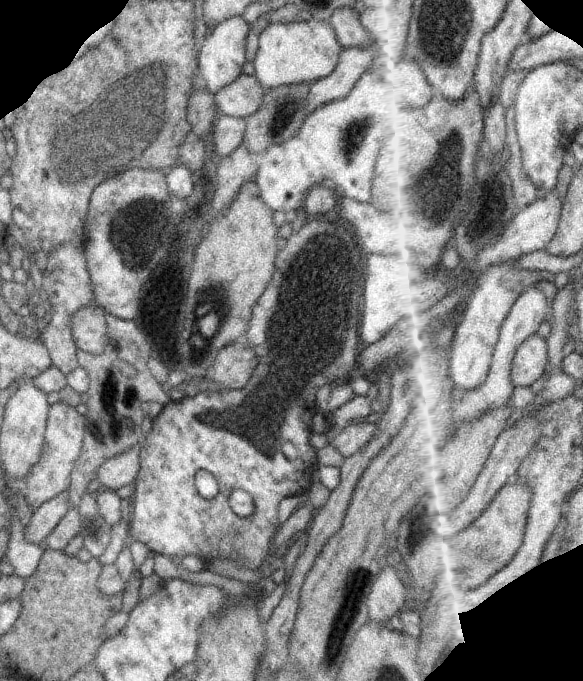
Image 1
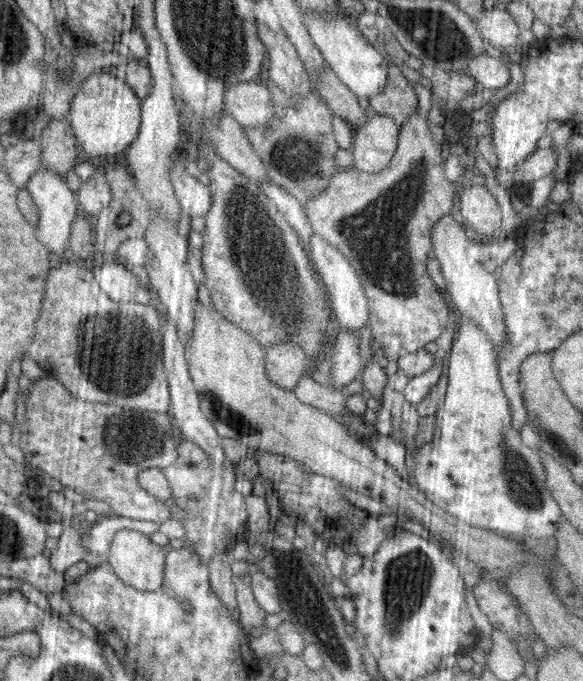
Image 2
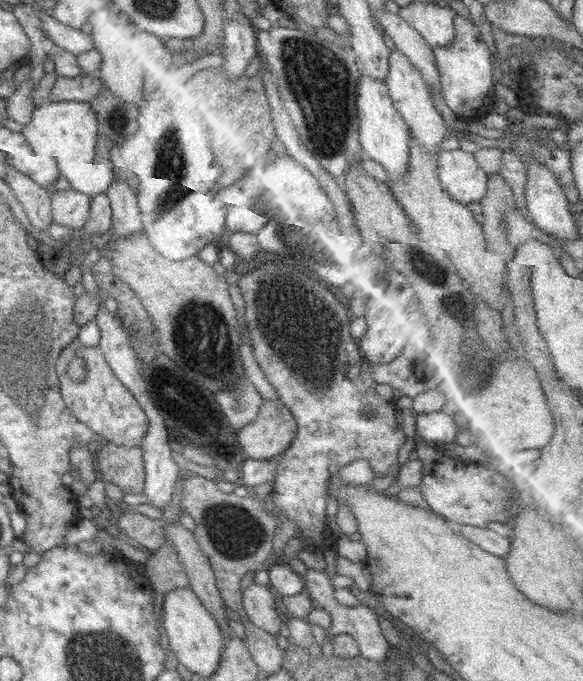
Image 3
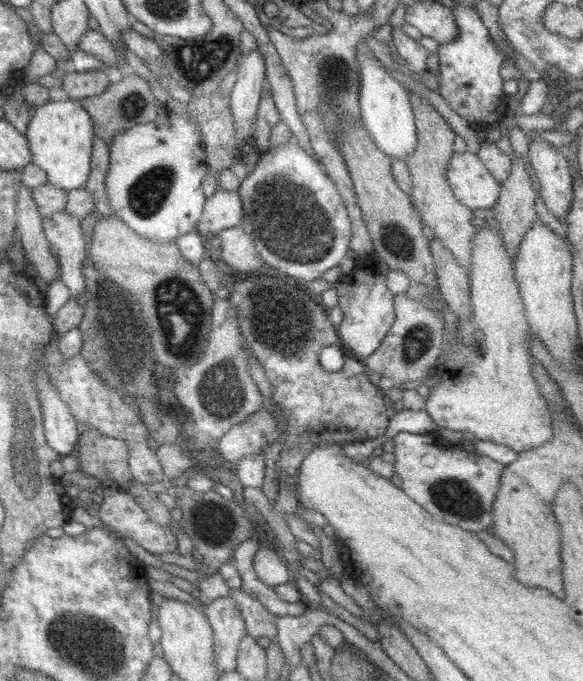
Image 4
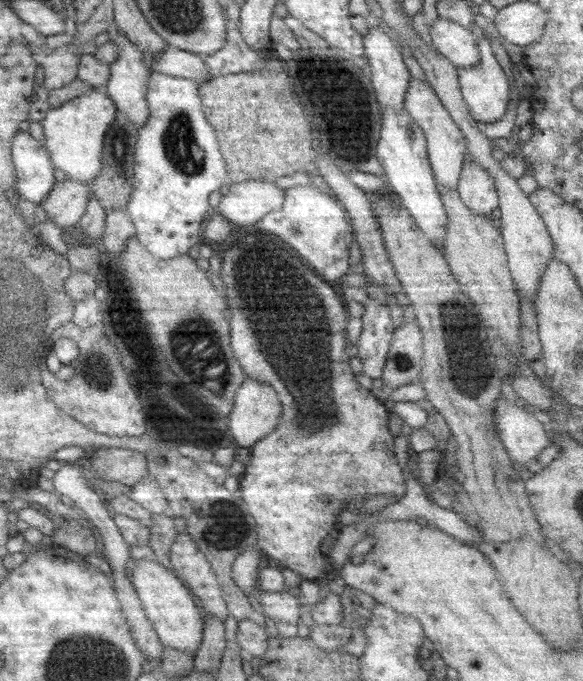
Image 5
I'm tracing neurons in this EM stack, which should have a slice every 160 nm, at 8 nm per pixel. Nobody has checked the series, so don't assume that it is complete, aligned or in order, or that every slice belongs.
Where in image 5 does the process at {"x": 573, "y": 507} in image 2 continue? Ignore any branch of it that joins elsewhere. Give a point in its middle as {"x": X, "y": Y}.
{"x": 524, "y": 437}

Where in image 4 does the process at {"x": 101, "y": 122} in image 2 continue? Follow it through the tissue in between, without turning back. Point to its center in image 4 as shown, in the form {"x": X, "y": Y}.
{"x": 61, "y": 135}

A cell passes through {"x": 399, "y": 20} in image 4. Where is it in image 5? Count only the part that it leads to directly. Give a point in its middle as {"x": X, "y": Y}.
{"x": 447, "y": 145}

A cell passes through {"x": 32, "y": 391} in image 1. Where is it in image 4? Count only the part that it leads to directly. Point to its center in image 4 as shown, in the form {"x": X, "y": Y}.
{"x": 187, "y": 642}

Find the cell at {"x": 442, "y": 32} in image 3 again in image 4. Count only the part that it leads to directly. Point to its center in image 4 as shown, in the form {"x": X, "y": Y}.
{"x": 434, "y": 20}

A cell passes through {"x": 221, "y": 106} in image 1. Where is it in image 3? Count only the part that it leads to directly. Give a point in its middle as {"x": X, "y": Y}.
{"x": 71, "y": 209}

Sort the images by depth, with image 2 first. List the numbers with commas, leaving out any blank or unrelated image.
2, 1, 5, 3, 4

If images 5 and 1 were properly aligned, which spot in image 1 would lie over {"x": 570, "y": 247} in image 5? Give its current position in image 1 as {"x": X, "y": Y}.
{"x": 556, "y": 460}

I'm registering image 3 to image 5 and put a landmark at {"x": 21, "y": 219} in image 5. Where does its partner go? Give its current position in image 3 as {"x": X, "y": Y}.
{"x": 36, "y": 226}

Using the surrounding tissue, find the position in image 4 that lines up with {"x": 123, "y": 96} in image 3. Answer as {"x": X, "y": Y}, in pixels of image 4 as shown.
{"x": 129, "y": 94}

